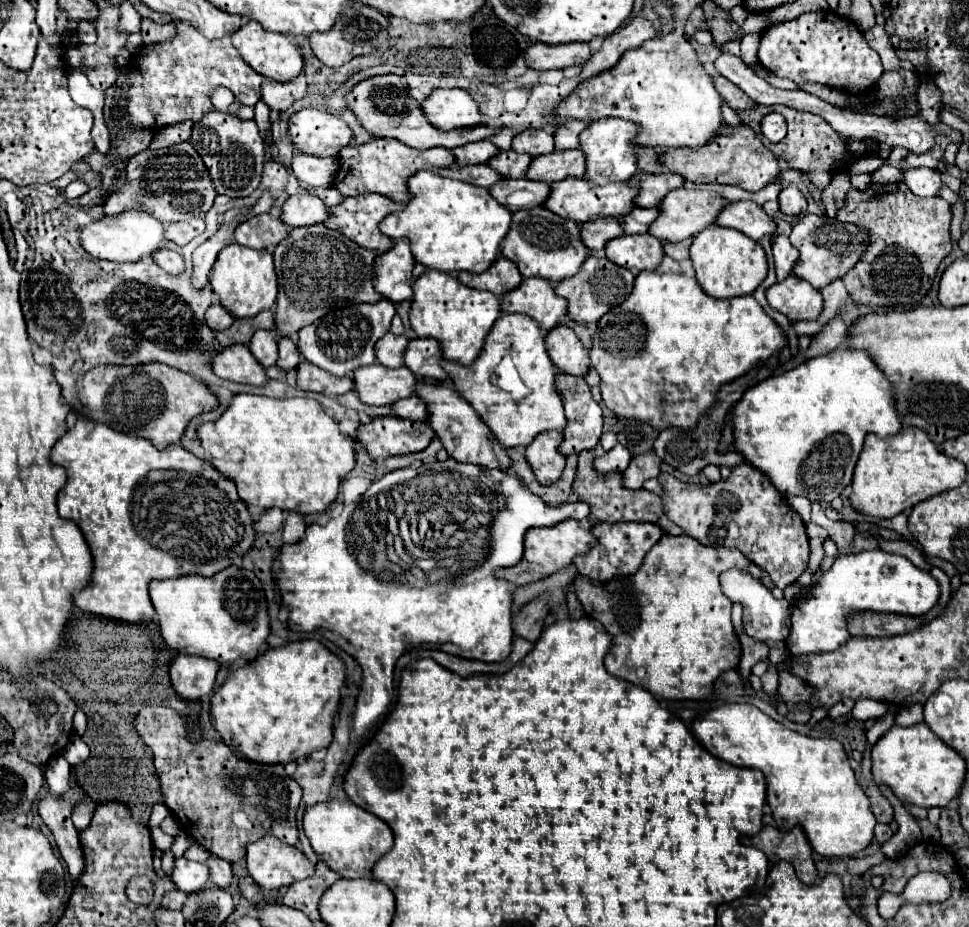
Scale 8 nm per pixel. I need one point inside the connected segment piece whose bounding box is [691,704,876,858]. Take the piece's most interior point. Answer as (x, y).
(810, 782)

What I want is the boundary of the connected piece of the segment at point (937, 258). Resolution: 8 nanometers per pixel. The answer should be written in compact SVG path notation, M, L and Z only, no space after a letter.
M904 182L870 184L866 190L850 188L836 212L840 222L854 222L868 228L872 242L864 258L842 278L848 294L856 304L886 308L894 312L912 310L920 304L932 286L940 262L950 254L950 220L952 210L940 196L920 198Z

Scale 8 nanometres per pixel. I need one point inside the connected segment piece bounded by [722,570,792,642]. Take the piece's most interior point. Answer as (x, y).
(765, 618)

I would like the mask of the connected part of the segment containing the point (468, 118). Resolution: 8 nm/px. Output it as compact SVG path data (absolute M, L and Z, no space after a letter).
M436 88L422 104L428 122L440 130L456 130L456 128L472 128L484 124L484 116L476 100L464 88Z

